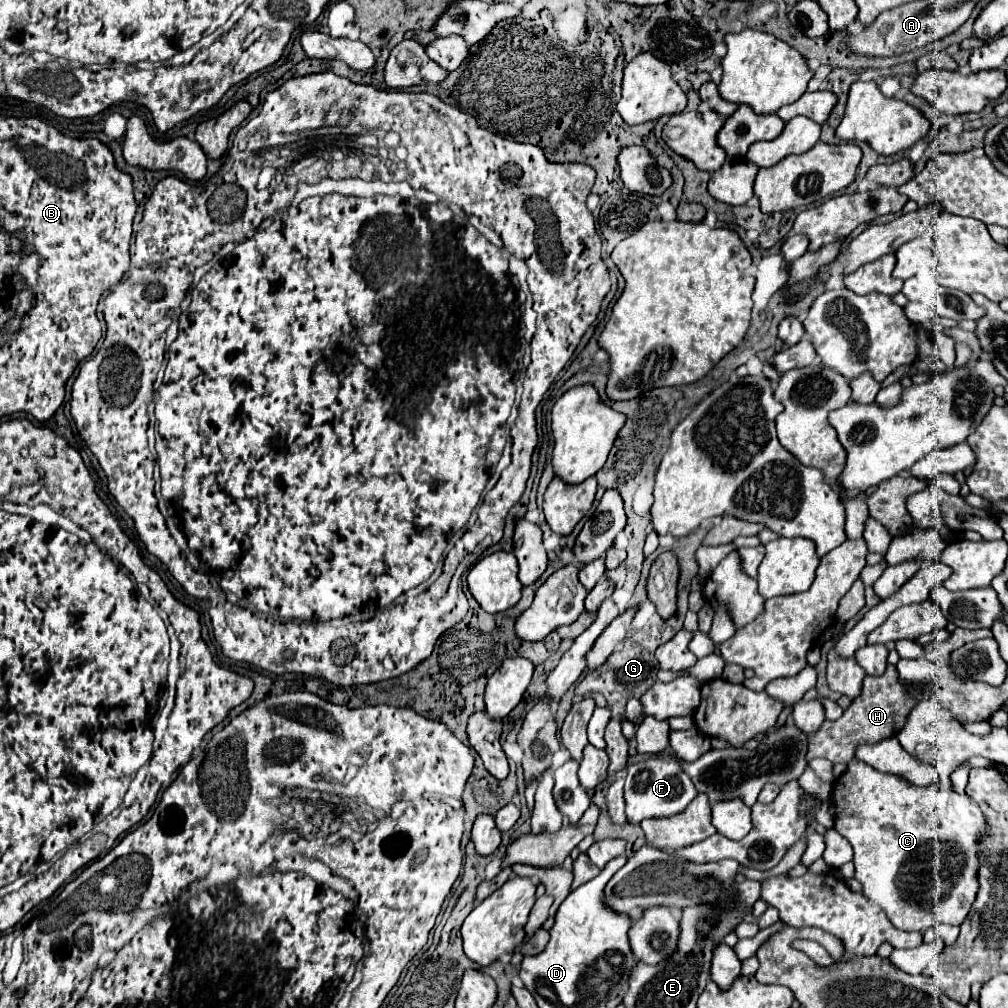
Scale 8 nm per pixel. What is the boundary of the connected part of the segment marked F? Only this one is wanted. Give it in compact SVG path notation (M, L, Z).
M671 757L647 759L627 767L625 815L629 823L641 823L643 819L649 819L649 817L673 817L681 813L695 797L697 797L697 789L693 787L691 779L681 771L679 763Z

